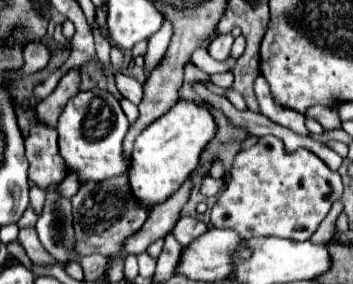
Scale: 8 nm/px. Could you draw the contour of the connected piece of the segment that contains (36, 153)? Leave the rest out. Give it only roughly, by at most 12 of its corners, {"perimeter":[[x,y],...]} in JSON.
{"perimeter":[[16,113],[27,138],[28,177],[42,189],[61,183],[67,167],[57,131]]}

